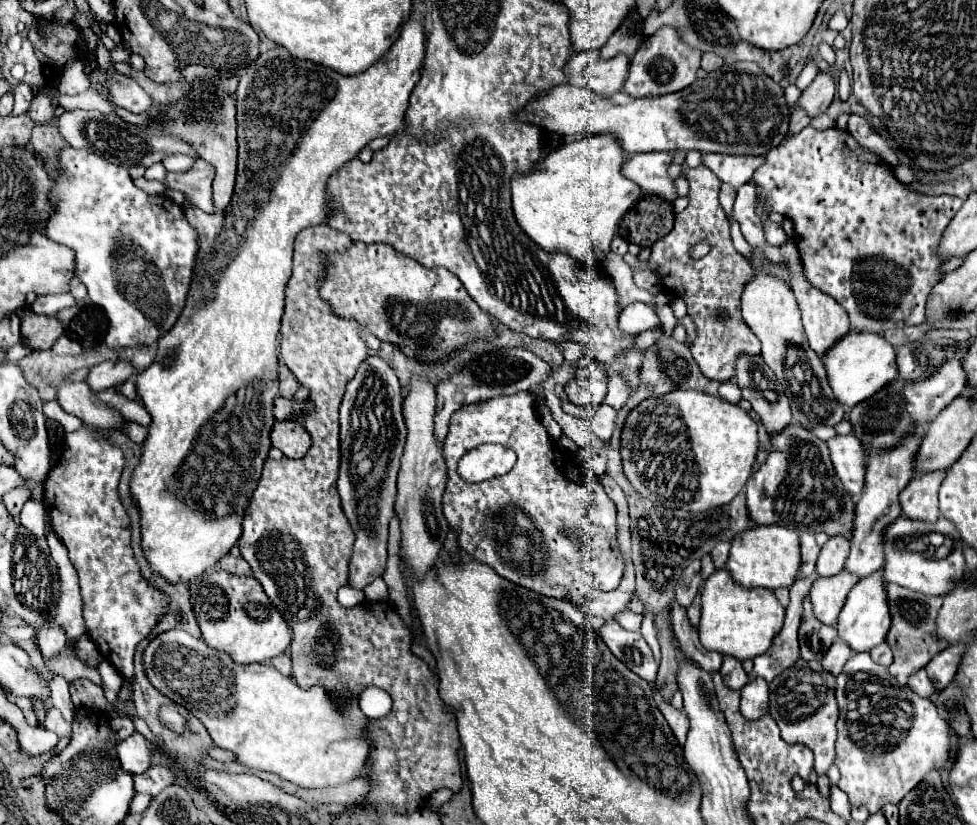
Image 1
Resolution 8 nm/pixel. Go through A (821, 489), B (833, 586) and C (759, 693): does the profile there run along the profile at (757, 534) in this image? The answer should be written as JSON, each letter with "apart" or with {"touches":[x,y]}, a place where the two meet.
{"A":{"touches":[776,525]},"B":"apart","C":"apart"}

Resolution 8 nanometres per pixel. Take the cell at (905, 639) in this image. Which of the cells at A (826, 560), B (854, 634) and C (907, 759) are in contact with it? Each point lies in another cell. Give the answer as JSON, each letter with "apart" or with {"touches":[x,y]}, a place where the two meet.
{"A":"apart","B":{"touches":[889,611]},"C":{"touches":[895,678]}}

